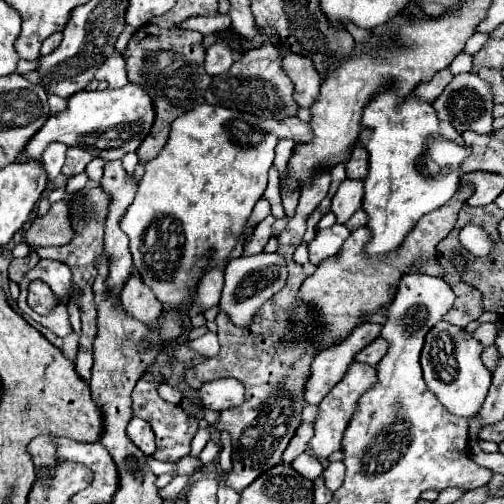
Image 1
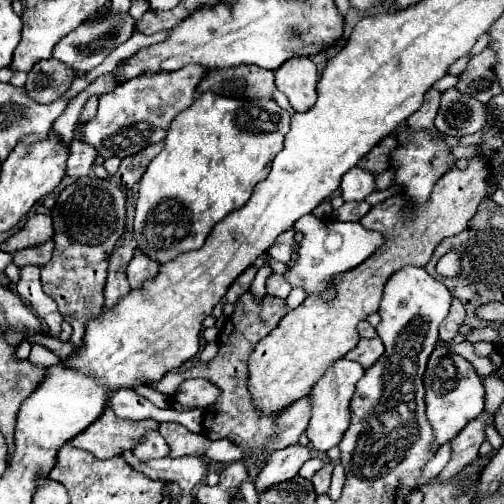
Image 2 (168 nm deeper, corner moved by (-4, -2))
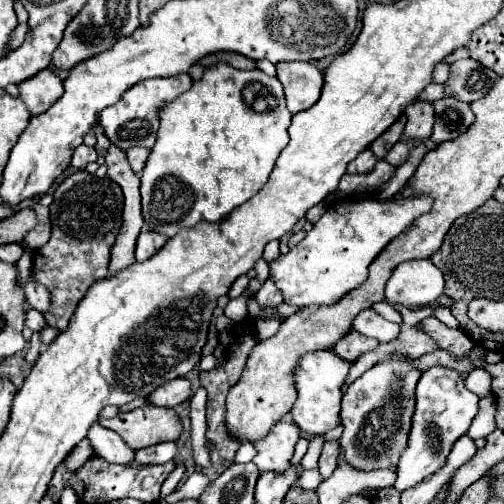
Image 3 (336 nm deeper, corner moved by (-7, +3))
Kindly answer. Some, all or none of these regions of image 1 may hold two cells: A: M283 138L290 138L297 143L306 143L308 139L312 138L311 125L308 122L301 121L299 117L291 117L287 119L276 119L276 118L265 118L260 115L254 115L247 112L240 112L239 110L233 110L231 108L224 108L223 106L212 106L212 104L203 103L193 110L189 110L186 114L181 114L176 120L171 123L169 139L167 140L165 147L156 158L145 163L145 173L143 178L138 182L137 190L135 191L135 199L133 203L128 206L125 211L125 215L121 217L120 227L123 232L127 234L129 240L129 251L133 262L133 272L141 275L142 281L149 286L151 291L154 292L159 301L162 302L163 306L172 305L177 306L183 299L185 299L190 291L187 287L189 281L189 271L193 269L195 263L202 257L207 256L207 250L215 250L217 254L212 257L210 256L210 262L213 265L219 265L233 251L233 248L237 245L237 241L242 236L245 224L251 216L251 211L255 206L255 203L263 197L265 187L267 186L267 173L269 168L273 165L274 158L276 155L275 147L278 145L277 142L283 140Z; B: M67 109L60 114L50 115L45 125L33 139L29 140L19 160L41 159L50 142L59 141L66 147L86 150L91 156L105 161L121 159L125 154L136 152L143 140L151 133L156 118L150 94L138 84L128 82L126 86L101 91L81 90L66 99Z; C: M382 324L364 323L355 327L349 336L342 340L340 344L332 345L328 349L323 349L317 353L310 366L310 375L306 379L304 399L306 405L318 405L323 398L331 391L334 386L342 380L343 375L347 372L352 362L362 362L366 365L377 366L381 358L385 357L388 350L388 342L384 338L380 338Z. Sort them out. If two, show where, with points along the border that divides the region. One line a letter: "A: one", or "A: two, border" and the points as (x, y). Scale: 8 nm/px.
A: one
B: one
C: two, border (379, 337), (375, 337), (367, 343), (353, 357), (354, 360)

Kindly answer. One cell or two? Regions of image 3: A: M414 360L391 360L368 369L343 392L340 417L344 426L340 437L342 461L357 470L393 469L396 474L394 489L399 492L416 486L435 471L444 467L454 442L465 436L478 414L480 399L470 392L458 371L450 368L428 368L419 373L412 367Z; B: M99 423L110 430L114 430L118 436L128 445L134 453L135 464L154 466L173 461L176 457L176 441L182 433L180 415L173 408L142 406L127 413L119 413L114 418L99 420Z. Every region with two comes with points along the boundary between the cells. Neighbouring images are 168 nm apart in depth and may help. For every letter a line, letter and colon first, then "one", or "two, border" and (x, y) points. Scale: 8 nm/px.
A: two, border (421, 374), (415, 384), (413, 412), (411, 414), (406, 445), (398, 455), (396, 469)
B: two, border (175, 442), (162, 441), (135, 450)

